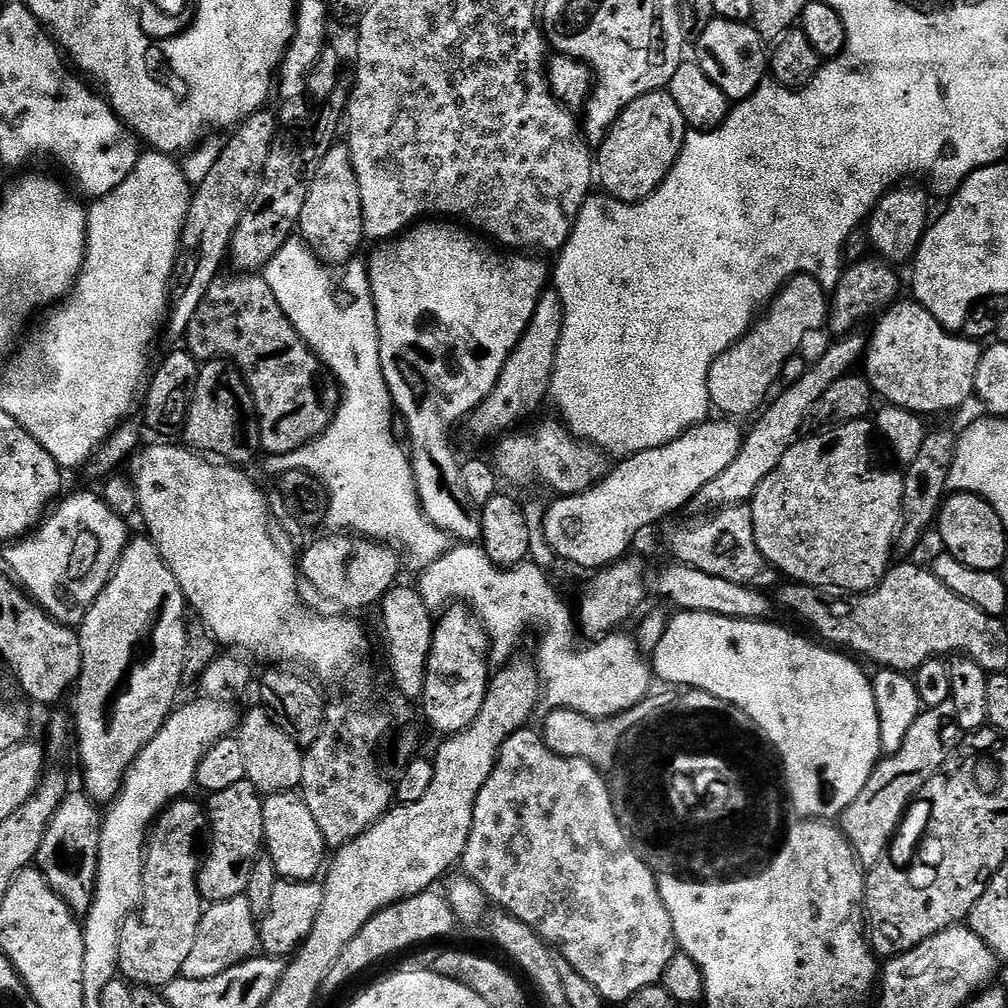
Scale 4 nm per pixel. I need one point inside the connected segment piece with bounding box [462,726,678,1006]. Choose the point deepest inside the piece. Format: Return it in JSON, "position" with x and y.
{"position":[547,846]}

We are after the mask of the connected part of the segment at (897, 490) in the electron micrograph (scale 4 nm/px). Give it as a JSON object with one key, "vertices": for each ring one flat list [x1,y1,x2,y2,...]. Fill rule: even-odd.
{"vertices":[[855,420,849,424,844,424,840,428,825,431,823,434,812,434,809,440,805,438,797,439,796,443,786,450,782,462,778,462,776,469,768,475,758,486,758,490,753,494,750,507,754,518,754,538,761,554,766,558,766,562,776,569,781,577,789,581,806,584,809,588,841,588,844,594,863,594,877,588,884,581,884,576,888,572,892,560,892,548,897,547,898,533,902,523,904,511,902,510,902,490,904,489,904,478,899,471,879,472,872,465,872,436,874,428,868,420]]}

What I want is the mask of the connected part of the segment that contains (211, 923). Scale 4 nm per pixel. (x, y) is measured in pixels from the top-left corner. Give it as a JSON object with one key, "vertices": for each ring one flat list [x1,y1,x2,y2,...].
{"vertices":[[247,895,230,898,203,909,198,926,198,938,186,957,182,975,186,978,214,978,235,964,249,959,258,948,258,918,250,910]]}

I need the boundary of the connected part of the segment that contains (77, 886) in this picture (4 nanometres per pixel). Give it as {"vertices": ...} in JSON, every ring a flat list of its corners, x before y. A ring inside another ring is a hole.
{"vertices":[[73,791,50,820,46,838,42,838,42,846,34,861,54,894,58,894,58,898,62,898,62,902,66,902,68,909,78,918,87,917,96,901,101,823,101,809,83,791]]}

